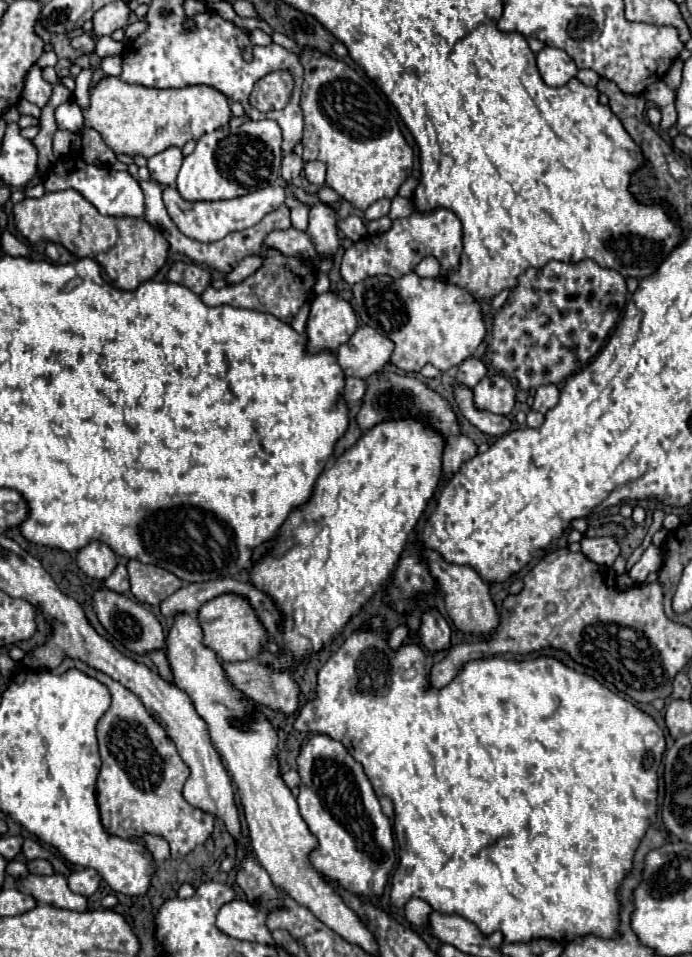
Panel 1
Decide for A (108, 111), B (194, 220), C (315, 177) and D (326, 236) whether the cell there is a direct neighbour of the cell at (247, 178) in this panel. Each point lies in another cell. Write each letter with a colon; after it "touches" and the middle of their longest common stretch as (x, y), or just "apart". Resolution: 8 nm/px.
A: touches (212, 131)
B: touches (220, 199)
C: apart
D: apart

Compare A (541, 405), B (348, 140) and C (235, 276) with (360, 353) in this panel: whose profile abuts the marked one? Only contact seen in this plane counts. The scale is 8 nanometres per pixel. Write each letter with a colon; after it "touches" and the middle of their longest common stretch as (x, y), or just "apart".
A: apart
B: apart
C: apart

